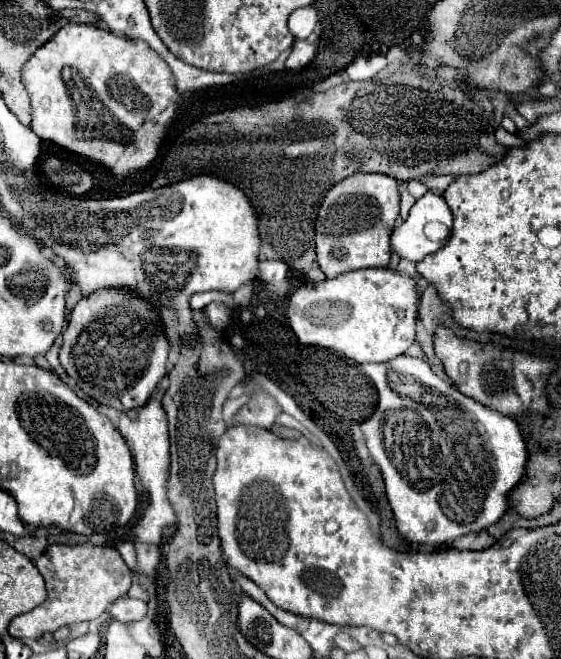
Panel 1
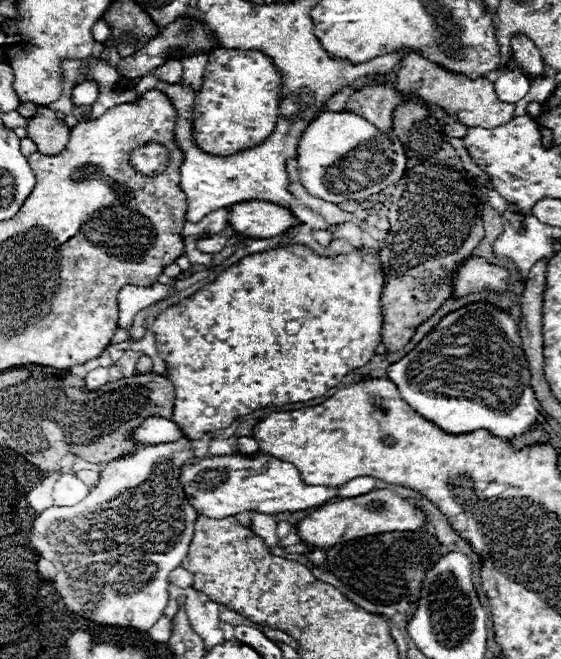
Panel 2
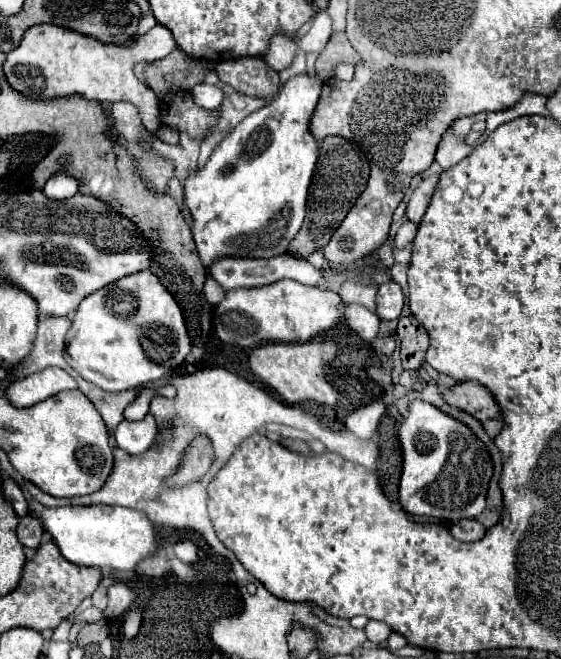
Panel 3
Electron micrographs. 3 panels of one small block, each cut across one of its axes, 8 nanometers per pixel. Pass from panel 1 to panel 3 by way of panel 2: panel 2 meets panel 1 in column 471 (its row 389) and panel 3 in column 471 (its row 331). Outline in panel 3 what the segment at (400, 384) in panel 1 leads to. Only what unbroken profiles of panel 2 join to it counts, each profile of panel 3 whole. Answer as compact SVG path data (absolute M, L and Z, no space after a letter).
M414 400L398 428L398 436L404 450L398 500L408 514L458 522L462 518L474 518L484 510L486 490L492 478L492 460L486 446L464 424L428 402Z

